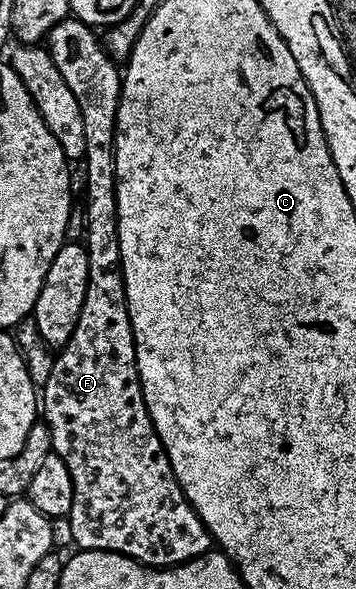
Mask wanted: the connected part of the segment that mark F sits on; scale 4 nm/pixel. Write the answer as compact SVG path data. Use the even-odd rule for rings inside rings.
M65 19L58 22L48 33L46 48L48 54L54 59L62 79L66 79L66 87L74 91L74 99L78 99L78 108L82 111L82 124L86 134L86 151L82 158L84 165L84 193L88 196L88 202L84 205L84 238L82 244L88 252L88 282L86 283L86 299L82 303L82 311L78 315L78 323L74 327L74 335L59 350L54 371L50 371L50 379L42 386L42 421L48 426L50 439L52 440L52 452L57 453L66 463L66 471L70 471L70 479L74 483L74 499L66 518L68 529L76 540L75 548L83 551L85 549L105 549L111 553L121 553L141 561L143 565L153 567L167 567L170 565L181 565L192 561L195 557L202 557L213 548L214 542L208 533L208 529L202 523L202 519L194 511L194 507L186 499L174 471L170 467L170 459L158 439L158 431L150 419L150 411L146 407L146 399L142 395L140 376L136 366L136 340L132 334L132 324L128 314L126 303L126 287L124 286L124 272L120 262L120 244L118 243L118 215L116 214L116 120L118 119L118 103L120 102L120 83L122 80L121 70L117 62L110 56L107 48L102 47L102 41L96 38L97 30L91 25L82 23L75 19Z

